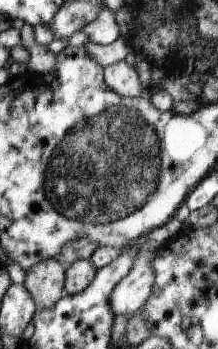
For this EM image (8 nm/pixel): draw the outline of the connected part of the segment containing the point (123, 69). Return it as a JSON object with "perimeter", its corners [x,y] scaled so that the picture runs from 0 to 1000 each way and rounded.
{"perimeter":[[[583,169],[486,192],[477,221],[491,246],[550,278],[615,284],[679,266],[651,255],[619,192],[606,192]]]}

